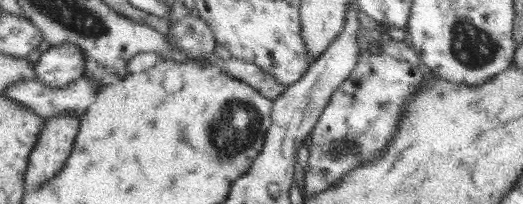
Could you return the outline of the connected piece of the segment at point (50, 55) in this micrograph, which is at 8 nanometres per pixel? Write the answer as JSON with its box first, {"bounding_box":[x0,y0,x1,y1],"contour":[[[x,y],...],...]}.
{"bounding_box":[34,42,86,88],"contour":[[[64,42],[43,51],[34,67],[37,78],[45,86],[63,88],[85,74],[86,55],[77,44]]]}

